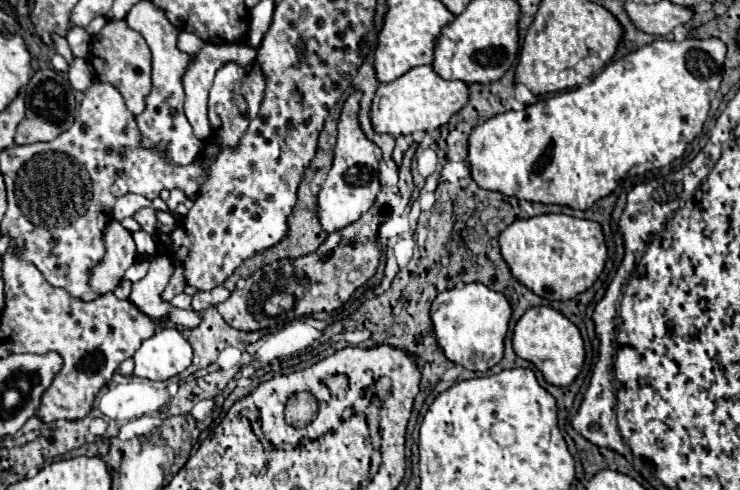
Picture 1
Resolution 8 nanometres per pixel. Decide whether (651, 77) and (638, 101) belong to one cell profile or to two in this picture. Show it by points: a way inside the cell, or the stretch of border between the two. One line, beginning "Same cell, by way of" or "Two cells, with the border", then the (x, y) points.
Same cell, by way of (638, 90)

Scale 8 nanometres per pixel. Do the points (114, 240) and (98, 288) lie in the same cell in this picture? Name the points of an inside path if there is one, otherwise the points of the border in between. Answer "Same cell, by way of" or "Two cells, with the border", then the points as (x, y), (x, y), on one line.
Same cell, by way of (112, 262)

